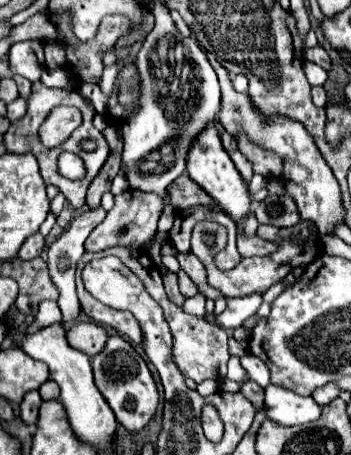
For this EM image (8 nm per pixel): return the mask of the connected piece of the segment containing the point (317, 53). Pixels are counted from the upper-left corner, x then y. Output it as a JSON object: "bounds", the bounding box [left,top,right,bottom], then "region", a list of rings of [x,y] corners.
{"bounds":[304,47,330,71],"region":[[[314,47],[314,49],[306,49],[304,51],[306,61],[312,61],[316,65],[320,65],[324,71],[330,71],[330,57],[322,47]]]}

